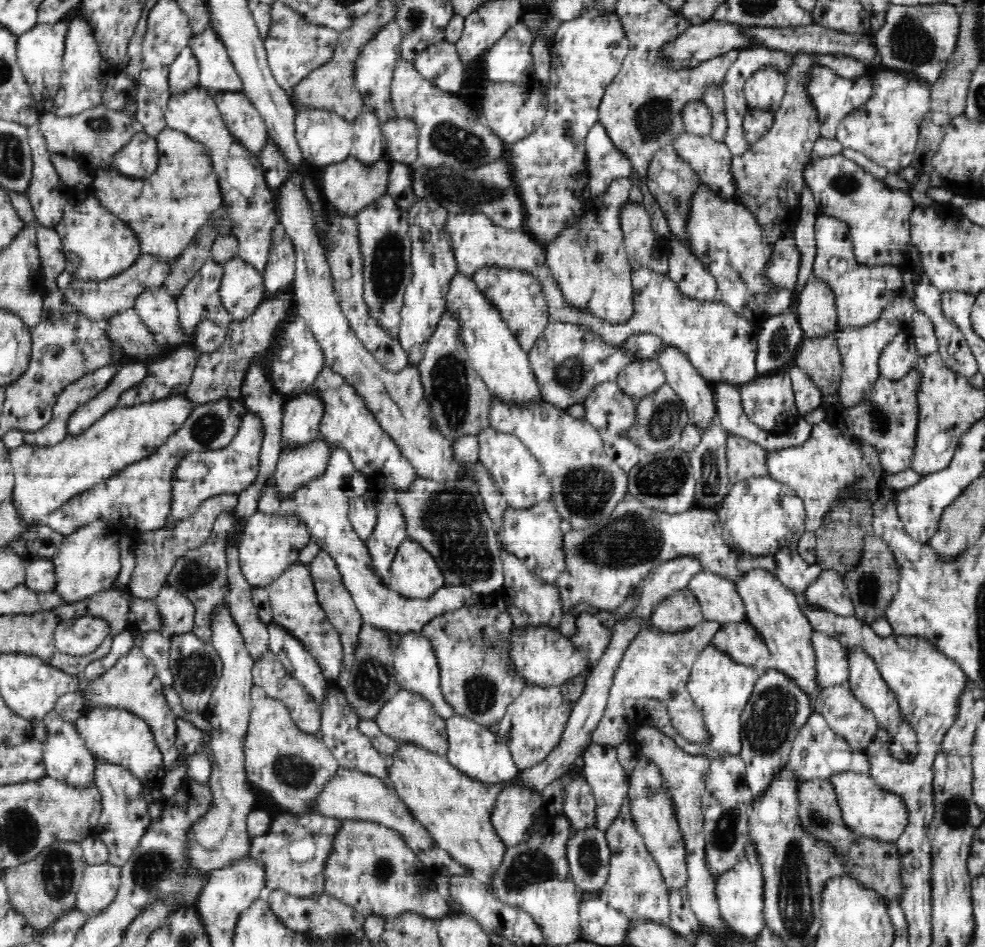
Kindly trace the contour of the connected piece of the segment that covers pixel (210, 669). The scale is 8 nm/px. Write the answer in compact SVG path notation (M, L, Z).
M192 631L170 638L169 665L173 674L175 691L182 701L183 710L193 714L206 713L213 689L219 682L223 664L218 651L211 643L204 643Z

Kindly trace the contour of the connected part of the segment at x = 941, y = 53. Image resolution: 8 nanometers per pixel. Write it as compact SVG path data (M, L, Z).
M938 1L925 5L890 3L882 26L872 35L878 59L888 70L904 72L934 84L957 47L961 34L961 11L952 2Z

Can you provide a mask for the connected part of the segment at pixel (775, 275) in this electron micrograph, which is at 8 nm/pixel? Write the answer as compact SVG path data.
M785 233L772 246L773 251L765 266L764 276L769 280L771 288L792 291L797 283L801 258L794 235L787 238Z

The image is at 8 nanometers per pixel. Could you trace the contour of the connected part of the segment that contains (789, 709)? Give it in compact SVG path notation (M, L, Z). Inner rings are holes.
M771 666L759 676L752 696L739 716L741 724L740 757L745 761L747 784L756 798L764 795L773 781L785 771L798 731L813 710L807 694L783 672Z

